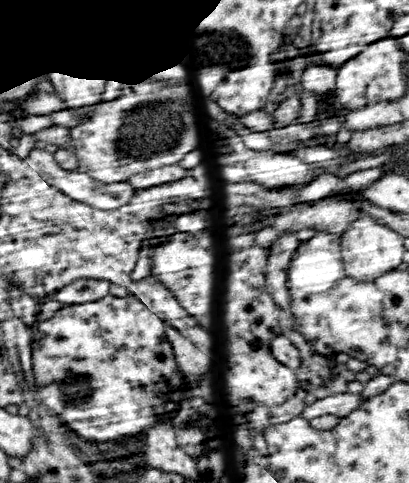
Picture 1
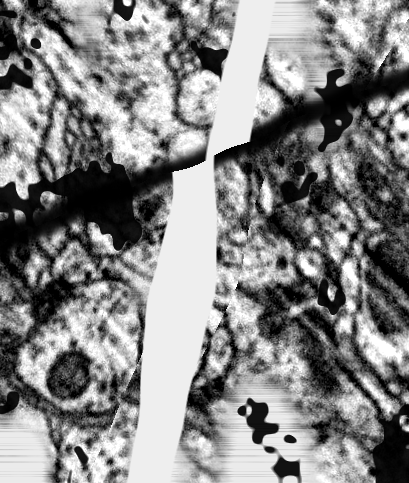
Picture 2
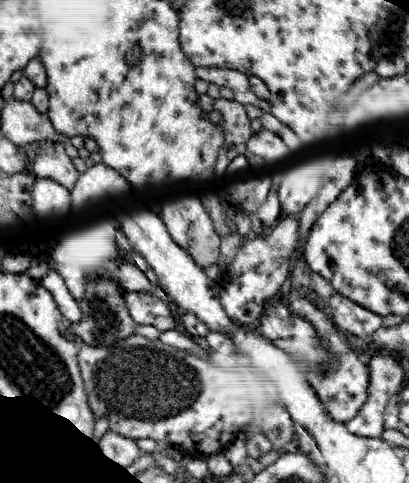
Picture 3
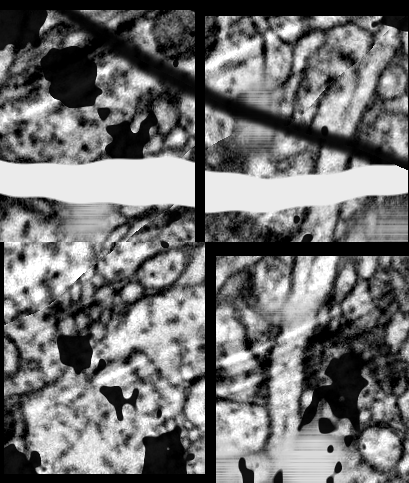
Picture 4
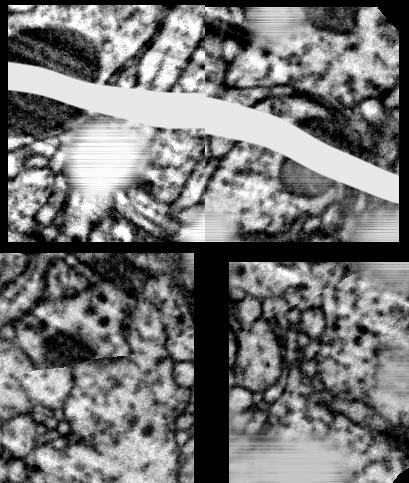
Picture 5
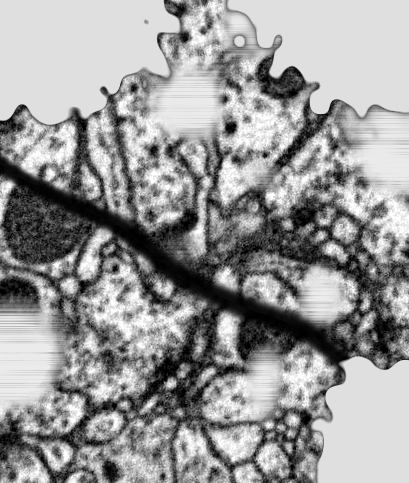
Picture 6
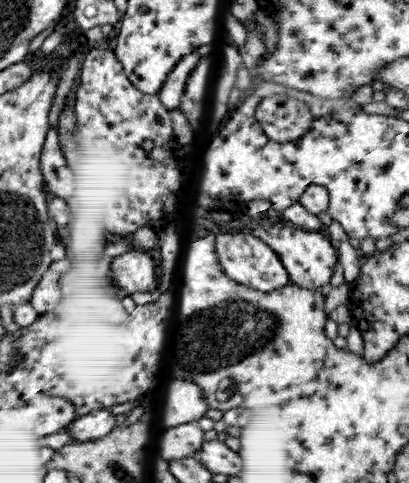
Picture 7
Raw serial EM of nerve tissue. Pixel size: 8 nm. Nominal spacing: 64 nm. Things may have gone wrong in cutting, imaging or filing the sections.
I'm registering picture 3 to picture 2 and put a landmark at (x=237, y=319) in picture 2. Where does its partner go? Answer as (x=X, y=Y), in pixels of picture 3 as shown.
(x=312, y=303)

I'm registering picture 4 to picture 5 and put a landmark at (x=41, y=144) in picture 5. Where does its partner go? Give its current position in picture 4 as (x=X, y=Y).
(x=390, y=265)

